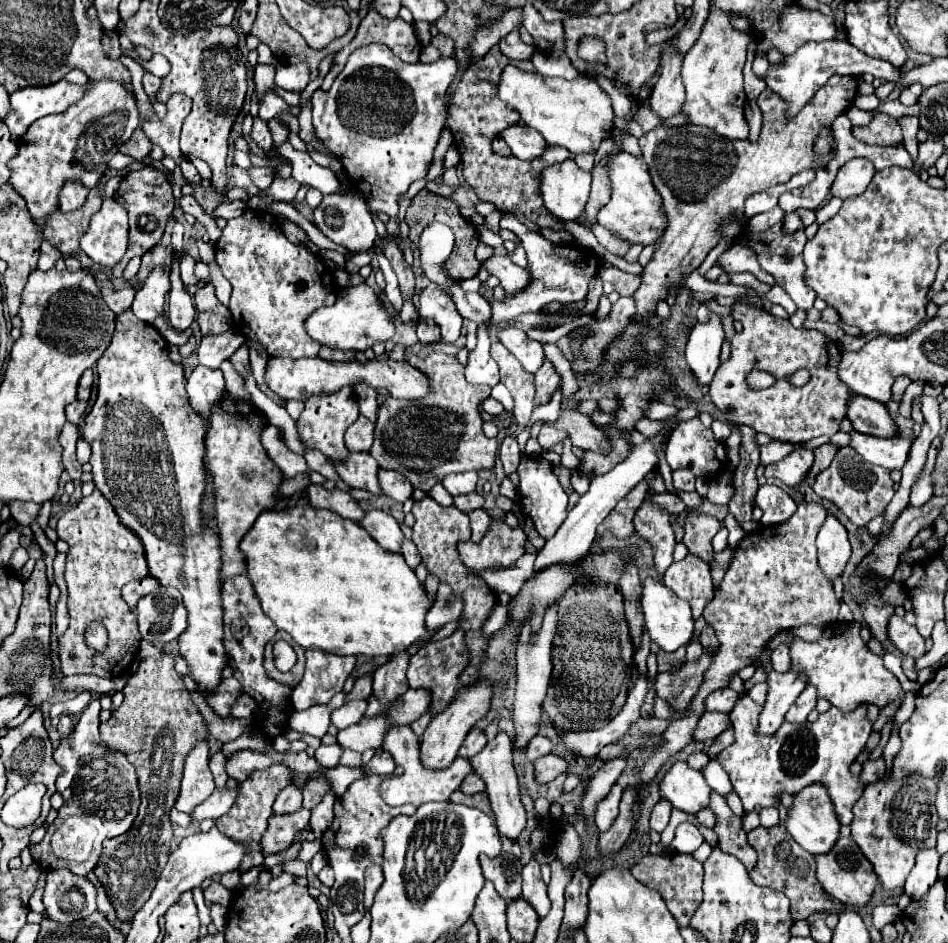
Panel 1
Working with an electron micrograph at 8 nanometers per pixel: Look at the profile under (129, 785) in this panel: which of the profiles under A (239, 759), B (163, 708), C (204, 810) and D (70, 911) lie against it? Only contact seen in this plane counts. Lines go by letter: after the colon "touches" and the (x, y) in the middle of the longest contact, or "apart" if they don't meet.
A: apart
B: touches (138, 787)
C: apart
D: touches (66, 869)

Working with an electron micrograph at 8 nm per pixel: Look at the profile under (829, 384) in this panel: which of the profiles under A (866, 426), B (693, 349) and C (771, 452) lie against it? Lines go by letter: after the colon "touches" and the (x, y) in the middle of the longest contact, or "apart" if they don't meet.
A: touches (848, 404)
B: touches (714, 374)
C: touches (787, 442)

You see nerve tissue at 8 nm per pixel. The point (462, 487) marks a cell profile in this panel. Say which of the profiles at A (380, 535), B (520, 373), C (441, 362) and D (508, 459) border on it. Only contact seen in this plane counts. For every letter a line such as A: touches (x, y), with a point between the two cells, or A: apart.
A: apart
B: apart
C: touches (458, 472)
D: apart

